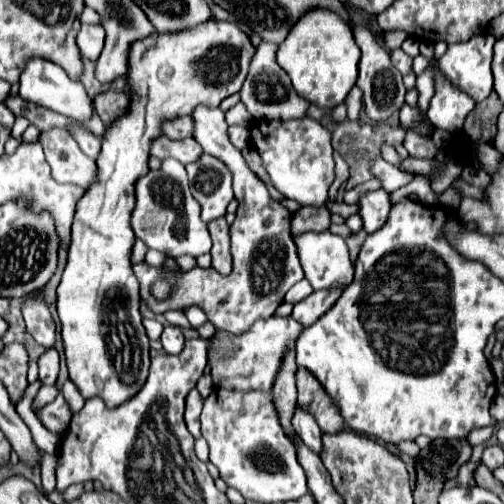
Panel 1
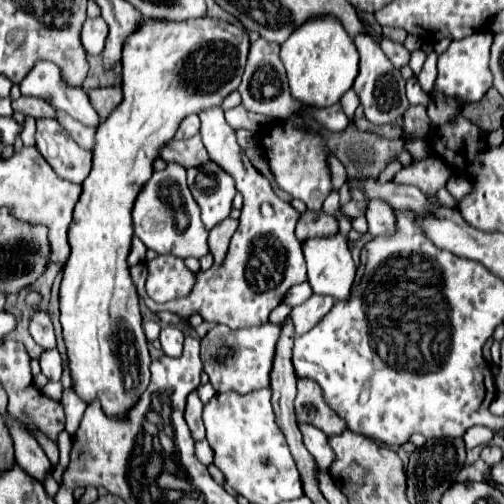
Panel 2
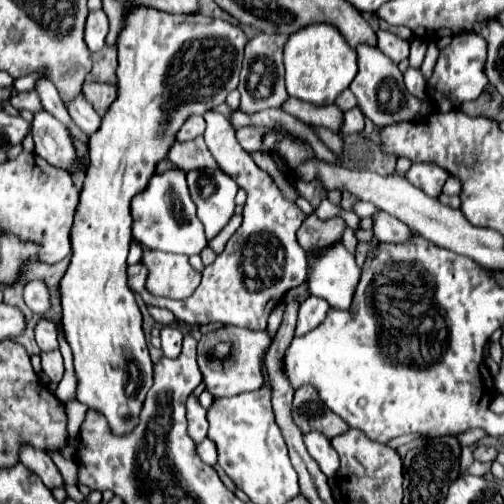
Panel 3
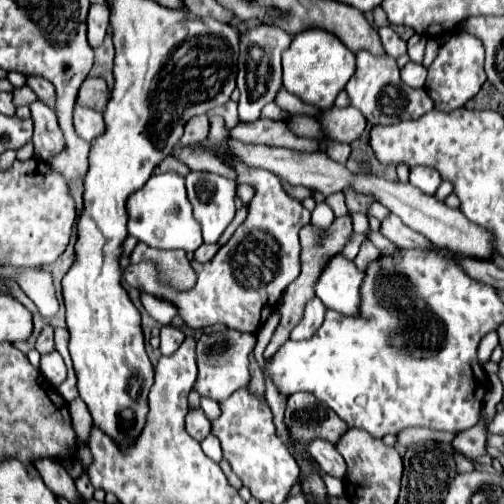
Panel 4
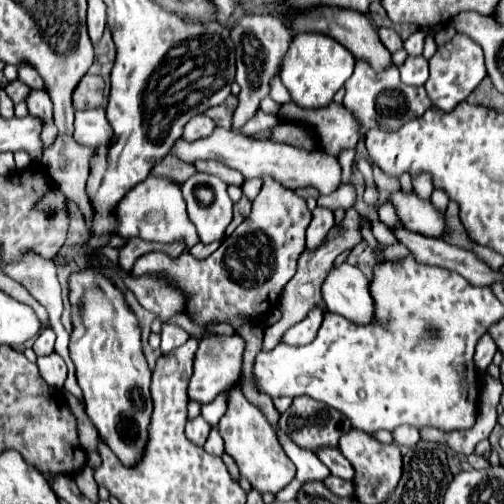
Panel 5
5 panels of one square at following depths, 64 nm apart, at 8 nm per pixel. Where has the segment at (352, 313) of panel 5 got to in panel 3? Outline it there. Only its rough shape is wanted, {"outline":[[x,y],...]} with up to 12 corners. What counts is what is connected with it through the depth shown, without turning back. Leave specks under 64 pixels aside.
{"outline":[[342,242],[308,258],[312,296],[348,310],[360,268]]}

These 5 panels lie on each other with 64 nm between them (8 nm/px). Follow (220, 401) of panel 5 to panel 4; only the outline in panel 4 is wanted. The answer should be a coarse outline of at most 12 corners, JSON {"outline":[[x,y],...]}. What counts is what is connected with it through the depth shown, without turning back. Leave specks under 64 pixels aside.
{"outline":[[201,397],[200,407],[208,420],[220,416],[218,402]]}

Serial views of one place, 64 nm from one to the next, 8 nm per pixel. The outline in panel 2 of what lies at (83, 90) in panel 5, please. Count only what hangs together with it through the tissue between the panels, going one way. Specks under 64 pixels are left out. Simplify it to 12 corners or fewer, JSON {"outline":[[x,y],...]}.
{"outline":[[96,88],[88,96],[100,120],[120,104],[120,88]]}

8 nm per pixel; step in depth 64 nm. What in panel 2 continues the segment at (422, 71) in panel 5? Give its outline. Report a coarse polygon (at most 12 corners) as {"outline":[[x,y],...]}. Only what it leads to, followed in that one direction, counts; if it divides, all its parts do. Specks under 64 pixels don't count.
{"outline":[[416,78],[406,82],[406,96],[410,104],[428,102],[430,96],[422,92]]}

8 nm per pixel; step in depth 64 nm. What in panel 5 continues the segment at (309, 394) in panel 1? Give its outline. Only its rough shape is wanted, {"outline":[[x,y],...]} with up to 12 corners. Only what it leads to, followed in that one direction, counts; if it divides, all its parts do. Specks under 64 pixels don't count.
{"outline":[[294,398],[280,426],[312,452],[336,448],[352,428],[344,414]]}

